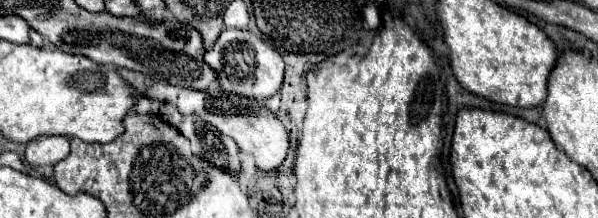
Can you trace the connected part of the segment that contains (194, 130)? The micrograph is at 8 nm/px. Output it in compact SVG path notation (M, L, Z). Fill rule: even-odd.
M164 103L160 107L160 115L170 123L176 125L184 137L192 143L192 153L208 159L210 163L228 169L230 173L240 173L240 159L236 143L218 133L212 125L204 123L198 115L182 115L174 103Z

